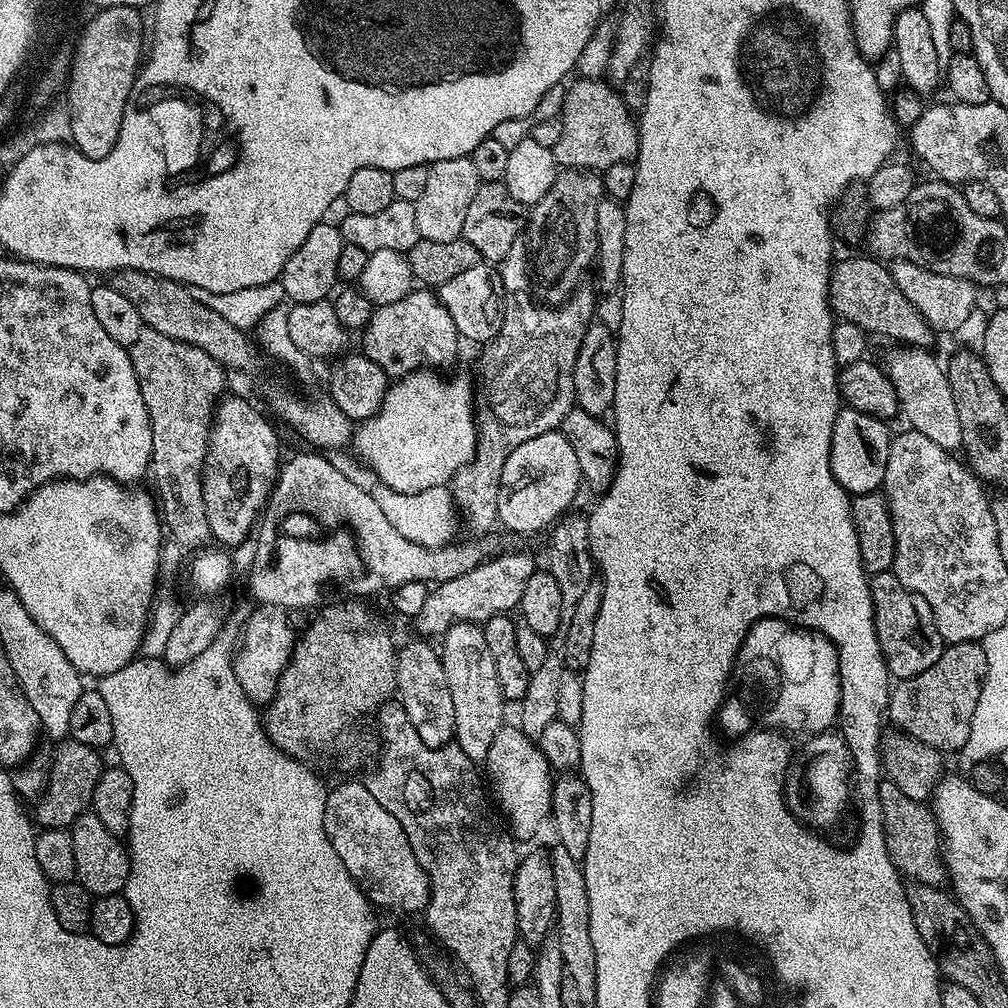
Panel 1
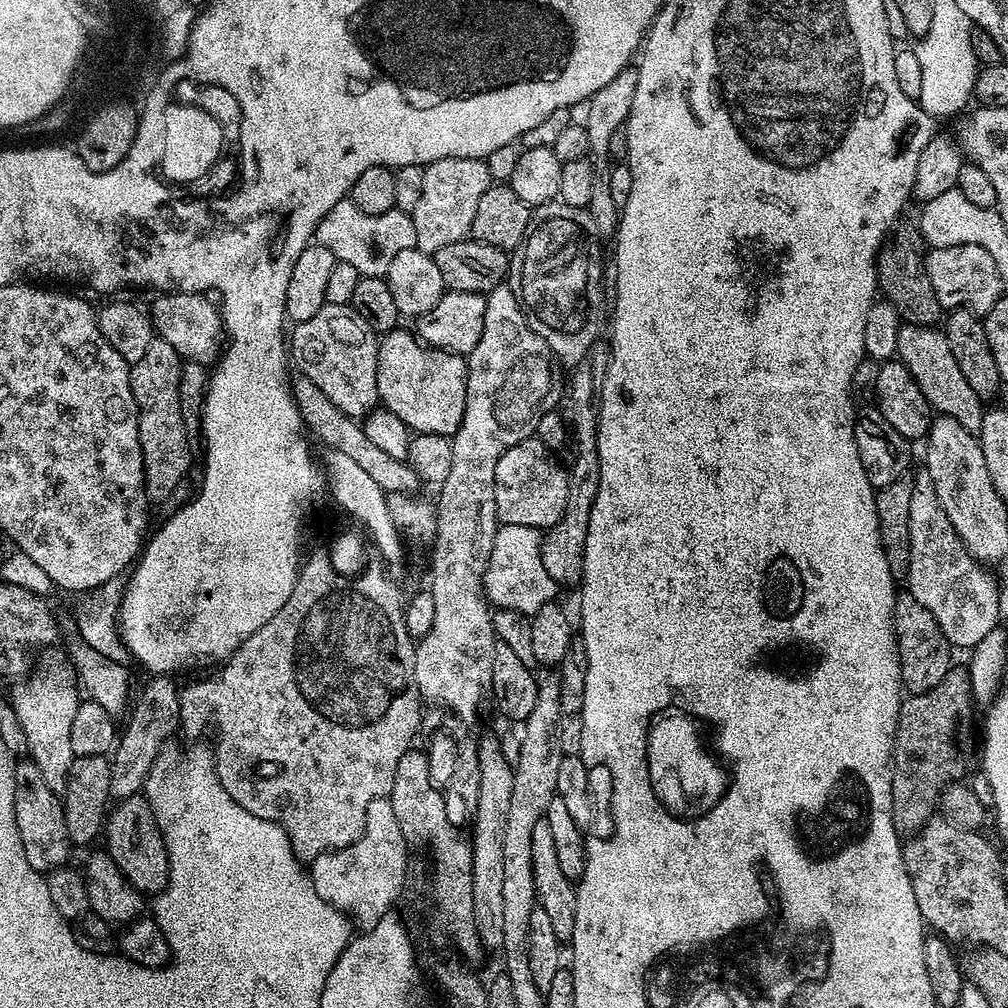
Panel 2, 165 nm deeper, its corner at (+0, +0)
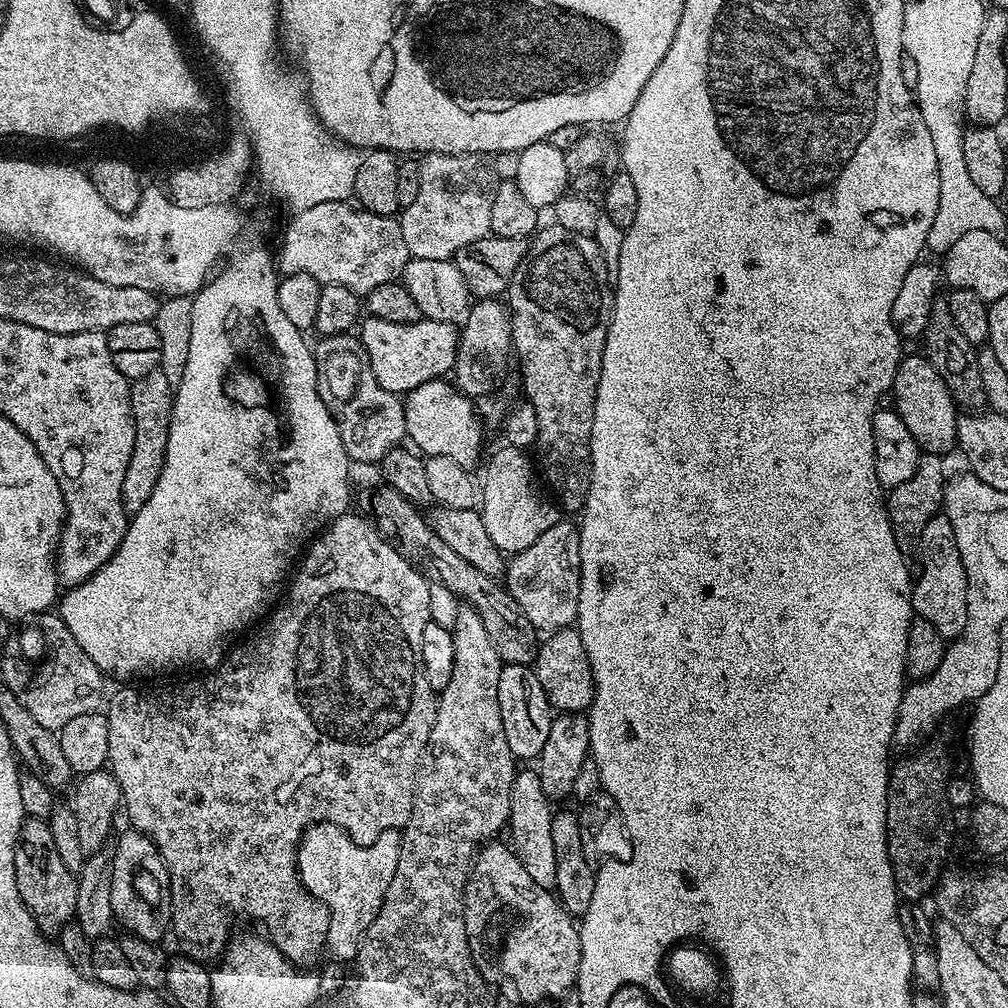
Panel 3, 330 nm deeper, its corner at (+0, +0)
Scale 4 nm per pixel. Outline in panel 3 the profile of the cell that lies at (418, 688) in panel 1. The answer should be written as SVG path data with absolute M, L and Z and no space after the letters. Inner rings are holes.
M489 842L477 851L472 861L472 875L464 887L464 921L466 938L472 957L485 981L493 982L499 976L509 980L511 991L516 993L521 1005L540 1004L543 1000L559 1001L573 991L582 958L580 930L577 921L549 889L538 886L526 866L516 857L507 843Z

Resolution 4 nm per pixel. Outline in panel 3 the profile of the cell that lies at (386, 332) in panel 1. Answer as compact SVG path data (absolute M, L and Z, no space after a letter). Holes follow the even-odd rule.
M447 379L422 382L422 386L407 393L404 400L407 439L410 444L412 440L411 447L425 457L451 458L458 462L458 466L475 469L480 460L480 447L484 444L484 432L480 429L480 416L472 404L475 403Z

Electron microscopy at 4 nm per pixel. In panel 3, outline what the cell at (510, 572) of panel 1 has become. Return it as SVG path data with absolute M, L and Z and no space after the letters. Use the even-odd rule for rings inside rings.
M561 518L542 534L542 538L538 538L538 542L534 542L534 546L526 546L526 550L515 553L506 564L508 593L540 634L573 627L578 614L580 529L568 520L571 519Z

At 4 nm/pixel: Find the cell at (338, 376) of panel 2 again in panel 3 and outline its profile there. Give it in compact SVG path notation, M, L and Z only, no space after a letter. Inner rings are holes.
M359 335L326 336L319 342L321 344L315 345L314 348L316 388L338 426L338 434L342 434L342 446L346 450L348 459L355 463L357 460L360 464L379 465L384 456L390 454L390 450L399 448L405 443L408 427L404 413L404 400L397 393L386 390L376 381Z

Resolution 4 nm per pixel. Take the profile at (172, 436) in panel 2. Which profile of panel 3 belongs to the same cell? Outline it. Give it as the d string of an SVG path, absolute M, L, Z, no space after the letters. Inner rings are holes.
M157 370L131 381L130 391L134 422L134 454L130 454L130 466L126 468L126 482L123 483L122 492L125 508L134 514L148 501L164 470L164 455L172 422L174 386L166 382L166 374Z

